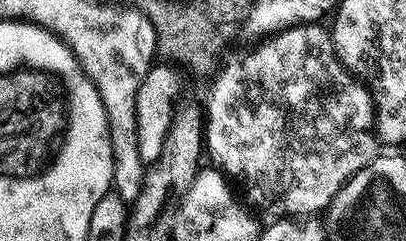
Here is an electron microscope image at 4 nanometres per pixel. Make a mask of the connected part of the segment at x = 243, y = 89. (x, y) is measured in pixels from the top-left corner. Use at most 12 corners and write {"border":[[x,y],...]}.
{"border":[[320,24],[211,79],[207,157],[268,216],[316,216],[378,156]]}

